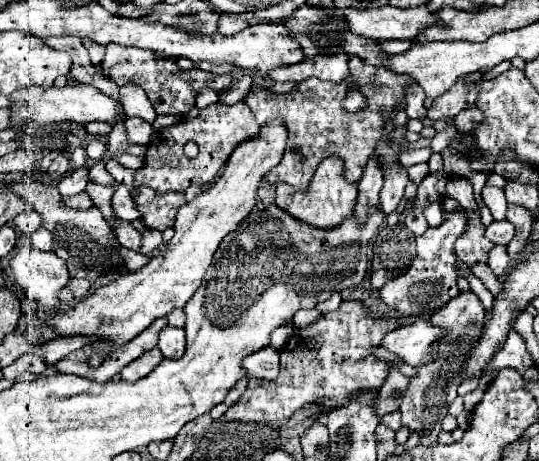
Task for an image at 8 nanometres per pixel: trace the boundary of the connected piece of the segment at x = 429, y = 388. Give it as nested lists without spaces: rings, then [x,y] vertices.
[[[460,293],[456,299],[450,299],[446,307],[438,309],[438,313],[430,317],[430,323],[434,323],[436,327],[446,327],[446,339],[442,339],[442,343],[434,347],[434,351],[438,351],[434,361],[416,367],[416,375],[410,377],[400,405],[402,423],[410,431],[418,431],[422,435],[422,443],[434,443],[438,439],[442,417],[448,413],[448,405],[452,403],[452,399],[456,399],[456,389],[462,383],[460,369],[466,365],[466,359],[472,355],[474,347],[478,347],[482,327],[486,325],[484,307],[474,293]]]

